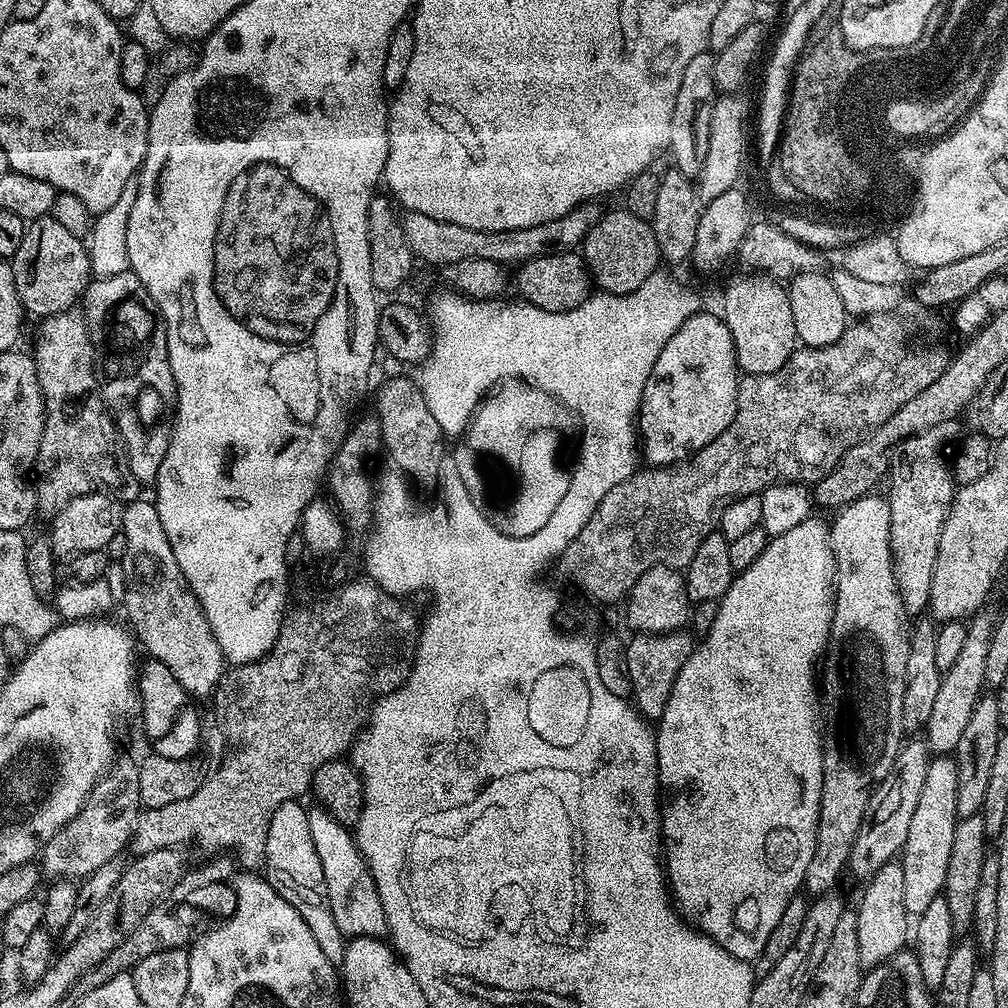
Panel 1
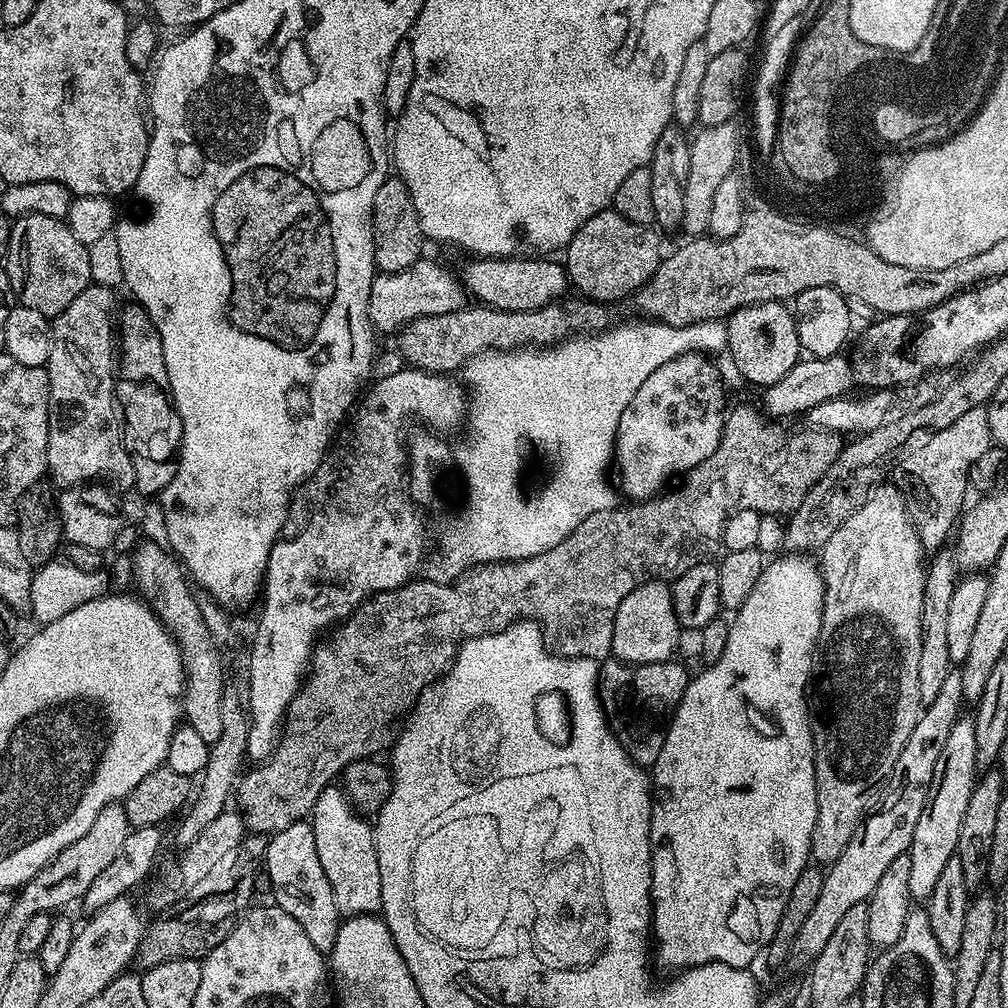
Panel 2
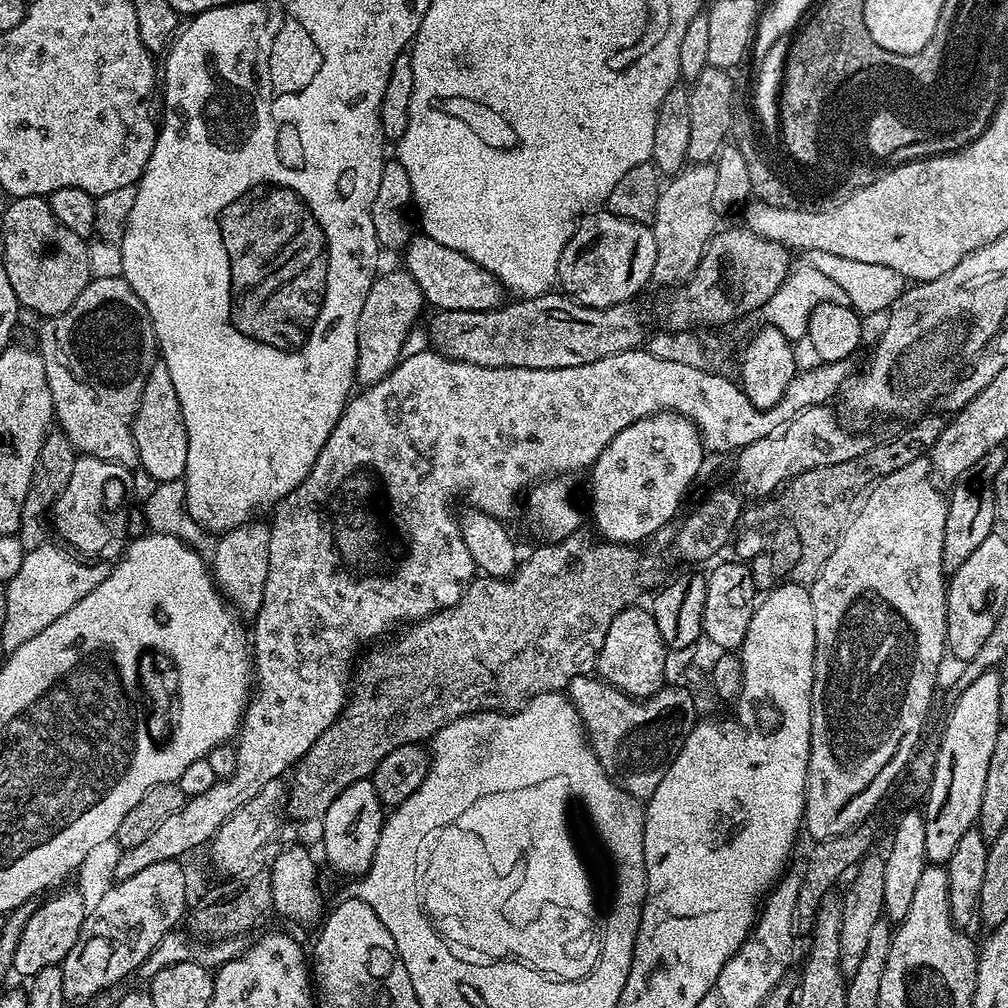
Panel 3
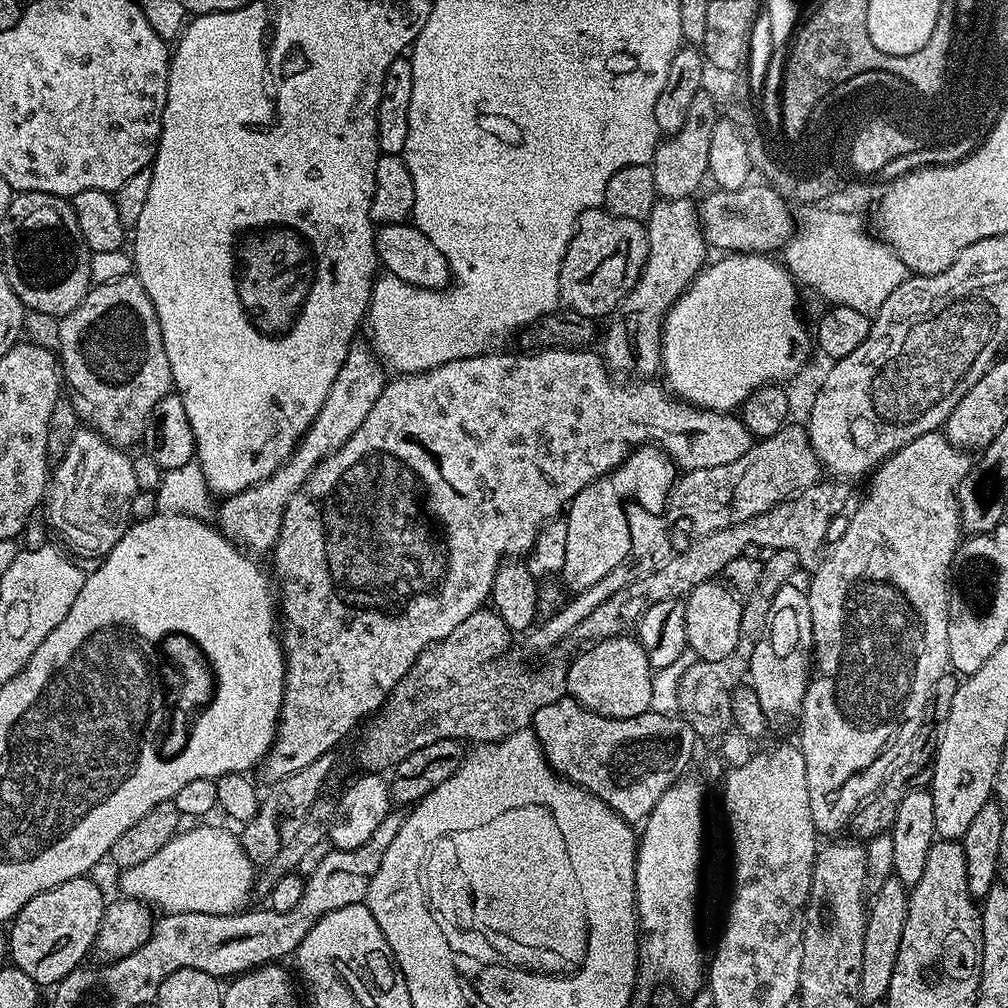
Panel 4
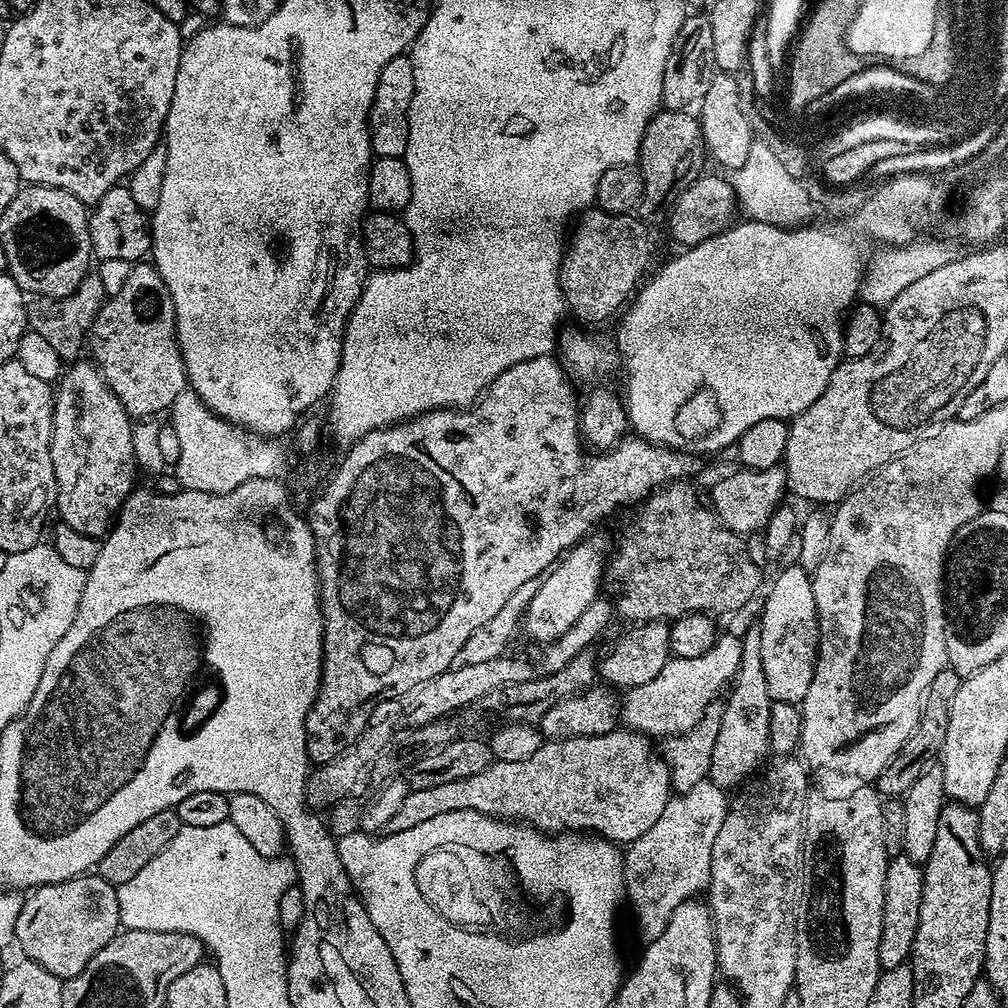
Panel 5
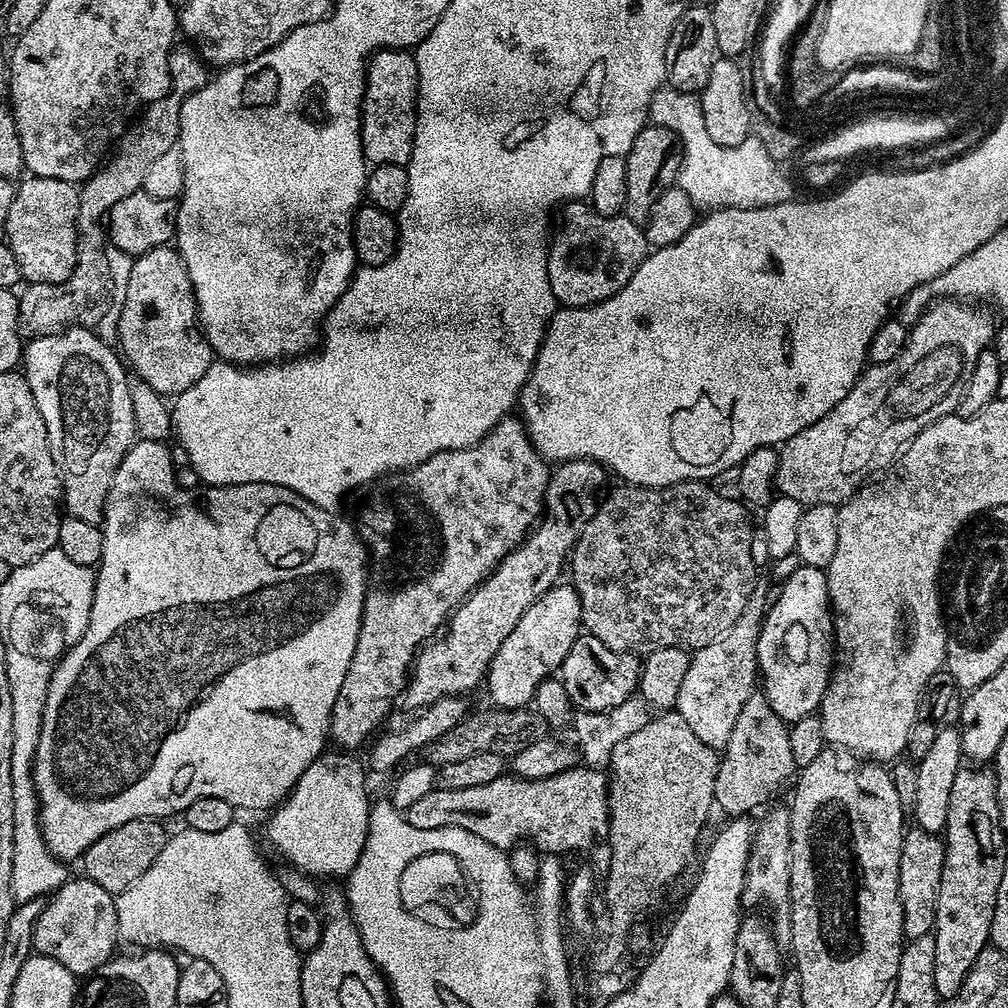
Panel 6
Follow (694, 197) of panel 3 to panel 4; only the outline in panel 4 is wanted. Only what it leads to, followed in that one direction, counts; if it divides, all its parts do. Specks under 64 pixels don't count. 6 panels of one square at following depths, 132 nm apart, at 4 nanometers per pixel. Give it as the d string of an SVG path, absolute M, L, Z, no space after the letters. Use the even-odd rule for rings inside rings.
M657 199L652 212L647 218L646 227L648 230L648 253L646 262L640 271L640 277L634 287L629 290L618 302L618 306L607 317L608 329L603 329L604 352L602 359L613 373L624 378L652 378L657 375L661 367L660 339L664 337L664 316L672 309L672 304L683 292L688 291L696 275L709 263L710 245L704 237L704 227L700 225L700 209L691 199Z

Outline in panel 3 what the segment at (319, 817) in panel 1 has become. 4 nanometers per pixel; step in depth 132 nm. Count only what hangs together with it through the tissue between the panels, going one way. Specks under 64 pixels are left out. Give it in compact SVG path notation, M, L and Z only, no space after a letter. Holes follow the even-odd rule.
M371 779L359 780L354 782L354 786L346 786L346 790L342 790L342 794L330 802L330 810L326 810L324 819L322 847L329 866L351 878L365 876L378 846L378 834L382 834L385 815Z

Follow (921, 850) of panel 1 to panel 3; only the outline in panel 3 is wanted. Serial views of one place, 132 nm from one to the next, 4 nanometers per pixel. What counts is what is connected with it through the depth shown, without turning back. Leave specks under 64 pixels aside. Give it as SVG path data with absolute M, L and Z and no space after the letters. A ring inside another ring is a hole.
M996 670L978 674L970 686L959 689L956 701L948 712L944 733L936 748L936 765L932 782L927 785L928 801L922 805L926 822L926 858L929 865L947 865L950 854L958 847L962 834L977 827L978 810L982 808L982 793L986 790L986 770L990 753L998 739L1002 723L998 706L1000 673Z

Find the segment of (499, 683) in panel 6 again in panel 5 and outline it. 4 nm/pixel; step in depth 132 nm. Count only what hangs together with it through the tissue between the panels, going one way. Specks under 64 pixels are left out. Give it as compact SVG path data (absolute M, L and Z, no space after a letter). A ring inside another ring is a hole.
M594 535L569 548L543 577L538 594L531 599L522 619L523 631L528 631L530 639L551 642L562 638L562 634L574 626L575 619L586 610L586 606L597 600L600 579L606 576L606 552L604 556L604 544Z

